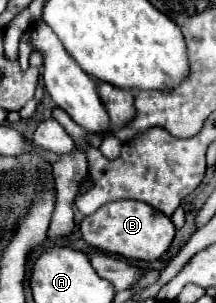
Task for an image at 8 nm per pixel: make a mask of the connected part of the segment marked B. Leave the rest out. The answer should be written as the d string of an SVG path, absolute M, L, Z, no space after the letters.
M119 200L119 202L109 202L101 206L93 216L87 216L81 222L81 234L85 242L89 242L93 248L99 248L103 252L153 262L169 250L175 238L175 224L171 222L169 216L163 216L163 212L151 208L149 204L135 200Z

